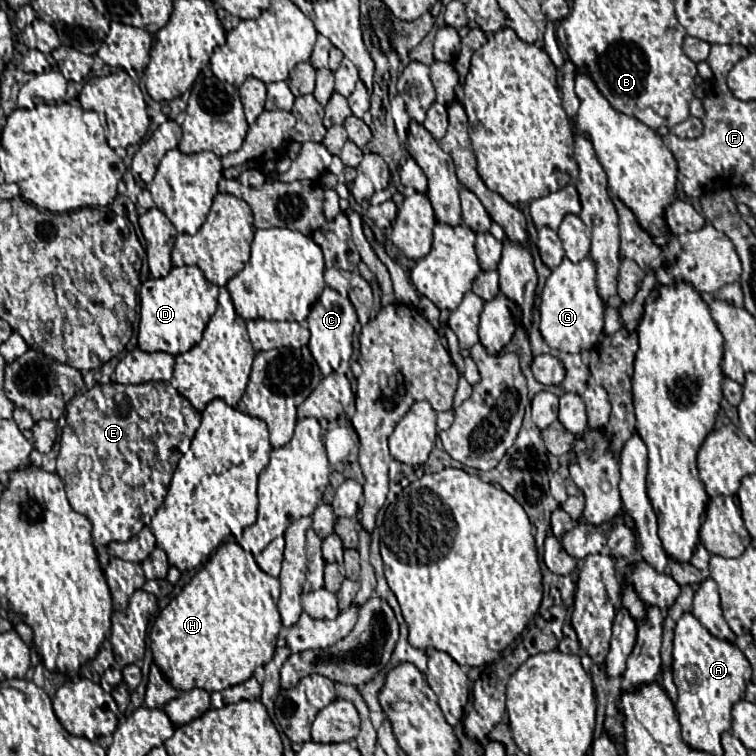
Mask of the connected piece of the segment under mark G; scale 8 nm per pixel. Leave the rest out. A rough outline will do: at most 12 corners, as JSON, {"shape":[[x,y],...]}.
{"shape":[[591,257],[545,281],[539,331],[553,349],[591,349],[603,301]]}

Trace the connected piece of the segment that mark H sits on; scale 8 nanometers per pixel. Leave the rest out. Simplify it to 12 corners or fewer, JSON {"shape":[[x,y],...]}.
{"shape":[[223,543],[155,619],[153,661],[209,693],[271,661],[279,579]]}

